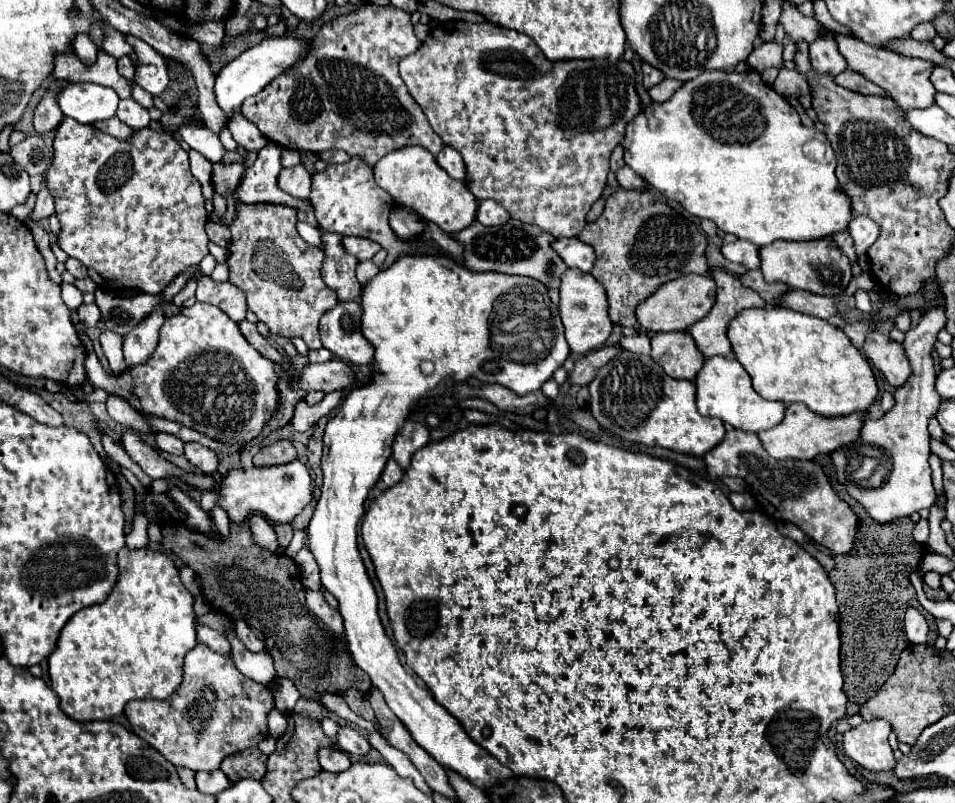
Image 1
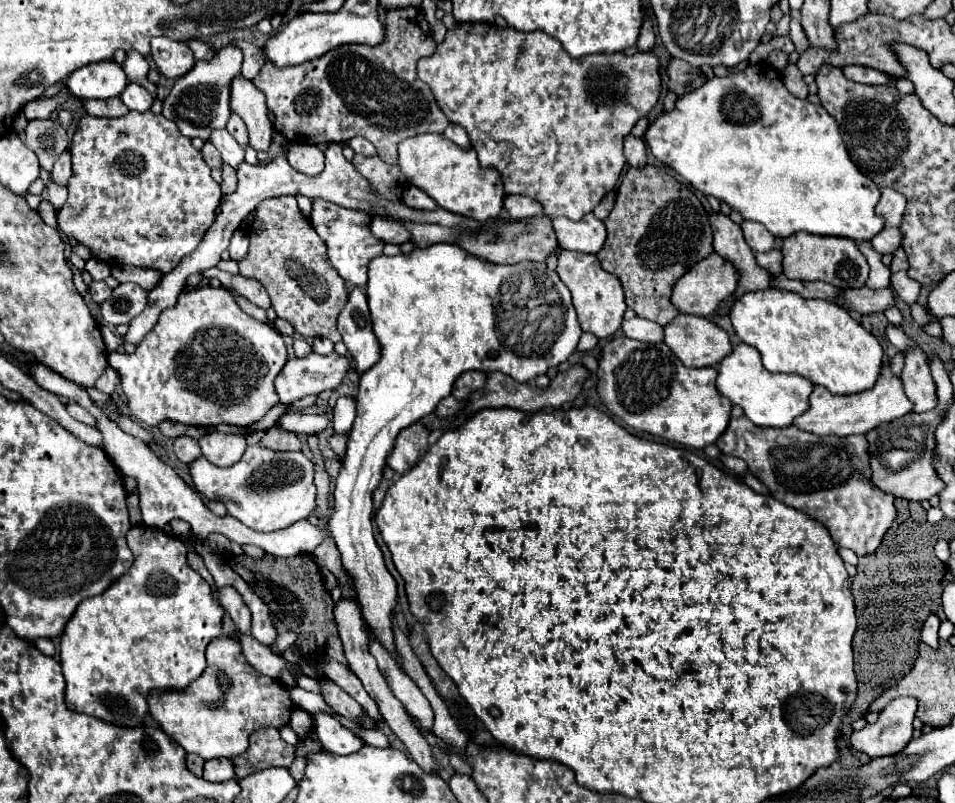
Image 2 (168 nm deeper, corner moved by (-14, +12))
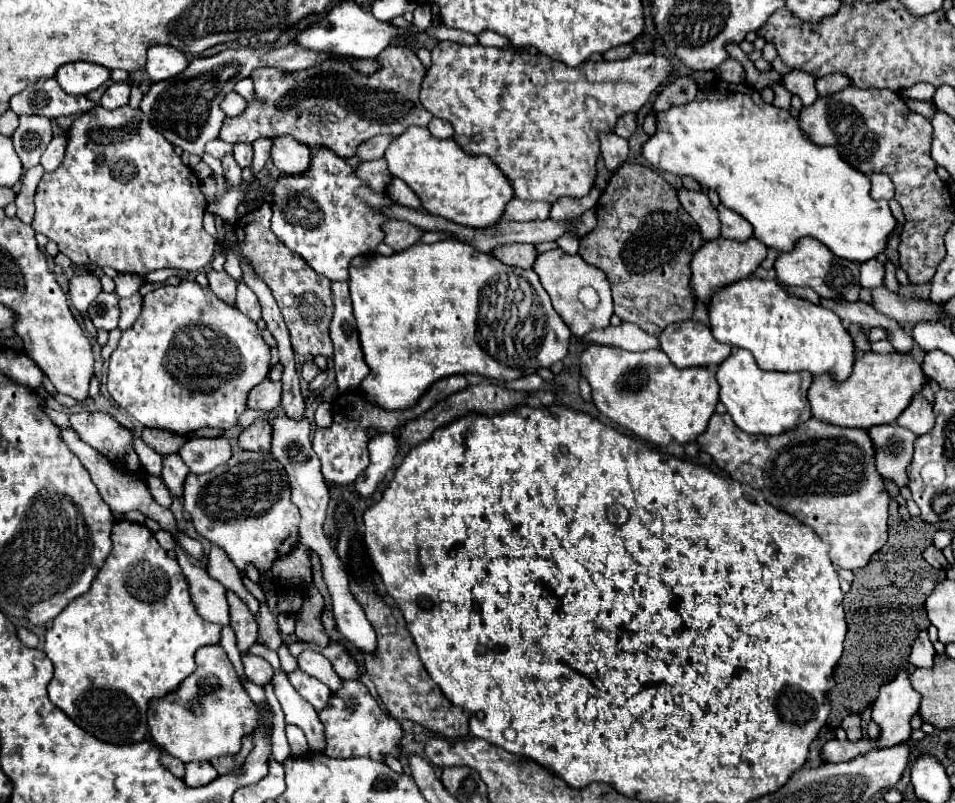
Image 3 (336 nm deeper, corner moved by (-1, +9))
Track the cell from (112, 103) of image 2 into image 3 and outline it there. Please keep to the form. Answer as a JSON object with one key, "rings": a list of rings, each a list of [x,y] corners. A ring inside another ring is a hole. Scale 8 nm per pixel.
{"rings":[[[56,78],[40,80],[10,98],[10,110],[18,116],[34,114],[34,116],[46,116],[46,118],[60,118],[60,116],[90,112],[94,106],[98,104],[86,96],[66,94],[58,86]]]}

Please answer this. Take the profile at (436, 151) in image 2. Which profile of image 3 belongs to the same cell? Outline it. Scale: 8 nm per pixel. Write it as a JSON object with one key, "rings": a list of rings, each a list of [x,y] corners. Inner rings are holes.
{"rings":[[[410,126],[386,150],[384,160],[392,176],[404,180],[430,214],[438,214],[456,224],[486,228],[502,218],[506,202],[514,196],[512,186],[486,156],[466,154],[452,138],[438,140],[428,128]]]}

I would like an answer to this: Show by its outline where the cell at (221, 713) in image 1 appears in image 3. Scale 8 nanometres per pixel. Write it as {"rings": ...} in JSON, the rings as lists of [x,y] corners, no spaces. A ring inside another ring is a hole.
{"rings":[[[220,644],[202,646],[196,652],[196,670],[170,694],[148,706],[152,740],[182,762],[212,760],[240,750],[240,740],[258,726],[258,708],[234,672]]]}

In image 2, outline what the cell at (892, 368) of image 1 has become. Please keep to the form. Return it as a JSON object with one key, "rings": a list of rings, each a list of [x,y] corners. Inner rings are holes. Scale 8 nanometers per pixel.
{"rings":[[[911,349],[909,353],[905,353],[905,367],[901,379],[907,397],[915,403],[915,413],[923,413],[937,407],[939,401],[935,395],[935,381],[929,371],[927,355],[921,349]]]}

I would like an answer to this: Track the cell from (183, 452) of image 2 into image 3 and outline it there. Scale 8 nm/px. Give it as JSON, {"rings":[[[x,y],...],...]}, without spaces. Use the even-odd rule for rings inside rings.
{"rings":[[[168,454],[164,456],[164,462],[162,462],[162,478],[166,482],[166,486],[170,488],[170,492],[174,496],[180,496],[182,494],[182,484],[188,476],[188,468],[186,464],[182,464],[182,456],[178,454]]]}

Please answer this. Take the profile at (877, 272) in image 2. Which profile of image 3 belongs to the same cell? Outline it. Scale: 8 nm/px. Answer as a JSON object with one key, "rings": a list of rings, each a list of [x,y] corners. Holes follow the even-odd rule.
{"rings":[[[874,258],[860,262],[862,288],[878,288],[878,286],[882,286],[882,278],[884,278],[884,266],[880,262],[876,262]]]}

